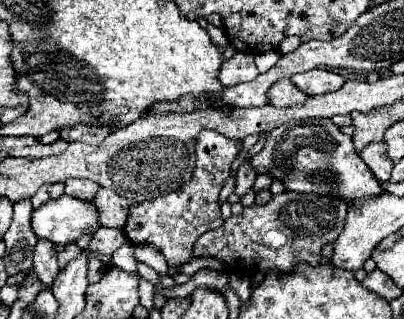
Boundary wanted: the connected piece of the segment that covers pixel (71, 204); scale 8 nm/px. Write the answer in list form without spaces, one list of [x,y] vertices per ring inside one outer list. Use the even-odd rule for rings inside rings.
[[[67,194],[47,200],[41,208],[33,210],[31,226],[39,238],[47,238],[55,244],[75,242],[77,238],[95,234],[101,228],[95,202]]]

